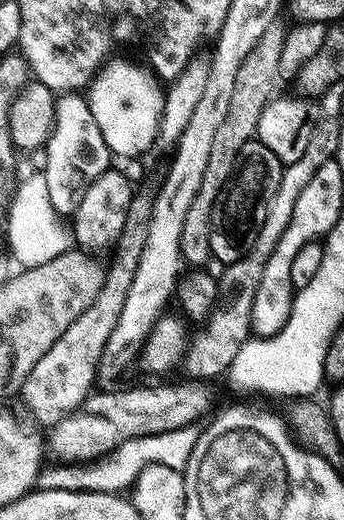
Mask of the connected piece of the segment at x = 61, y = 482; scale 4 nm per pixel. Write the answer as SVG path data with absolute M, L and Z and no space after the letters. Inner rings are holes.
M199 422L184 426L178 430L152 436L140 436L130 439L118 446L110 454L92 462L77 464L54 463L43 466L35 486L41 491L88 491L120 493L133 486L140 472L152 464L160 464L173 471L184 471L187 459L199 439L201 431Z

